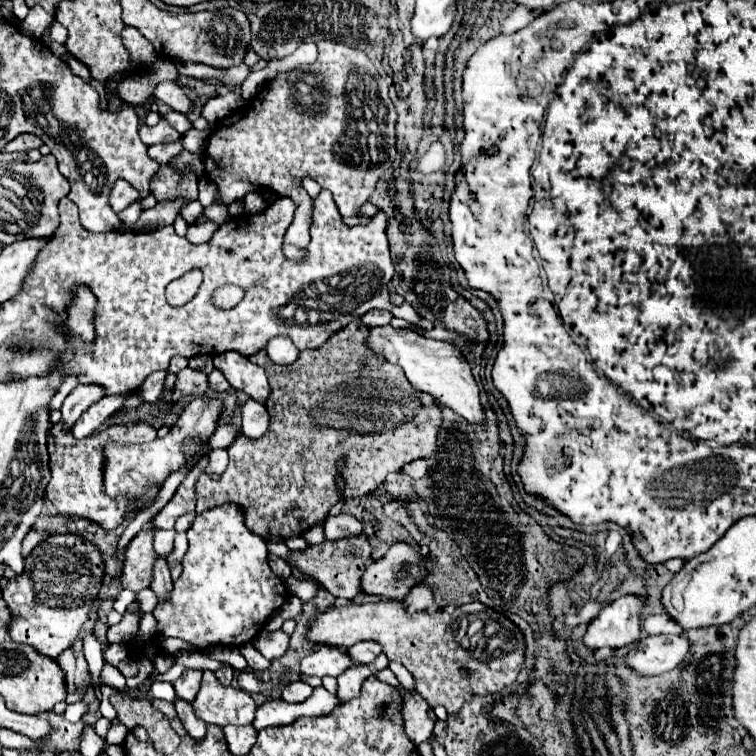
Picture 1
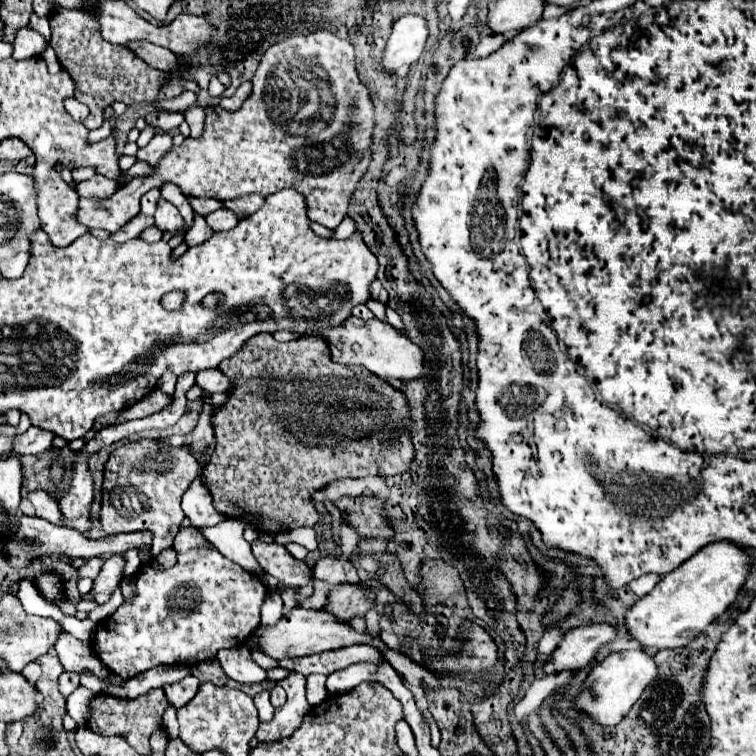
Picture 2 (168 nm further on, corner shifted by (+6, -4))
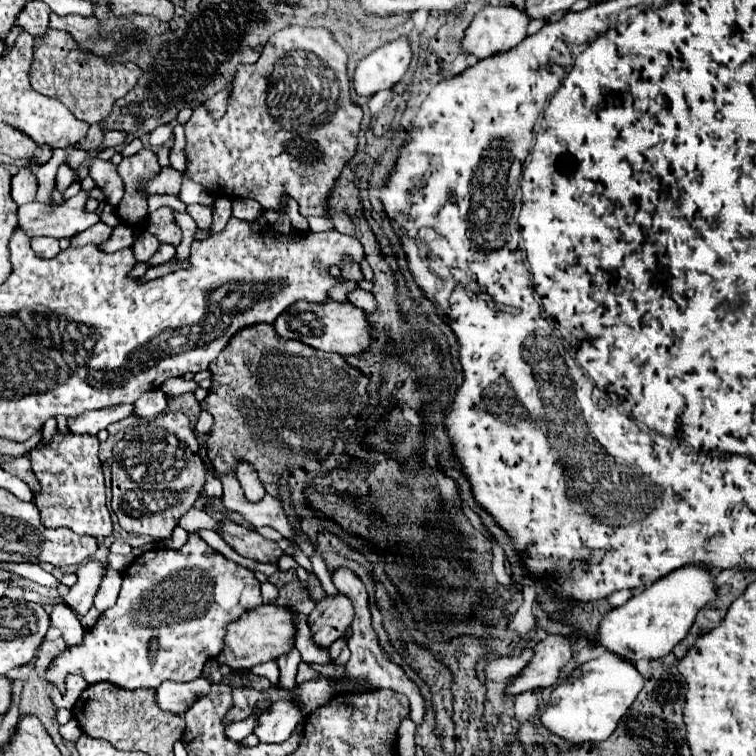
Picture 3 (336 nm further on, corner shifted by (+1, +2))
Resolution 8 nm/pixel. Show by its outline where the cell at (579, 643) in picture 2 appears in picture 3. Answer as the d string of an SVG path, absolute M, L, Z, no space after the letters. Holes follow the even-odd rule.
M549 635L533 647L533 657L525 669L511 679L505 695L545 689L557 683L559 671L571 661L571 643L561 635Z

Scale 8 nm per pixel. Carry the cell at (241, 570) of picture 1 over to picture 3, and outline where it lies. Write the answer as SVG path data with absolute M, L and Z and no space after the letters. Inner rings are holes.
M191 533L181 549L159 547L143 553L123 571L123 585L117 603L103 611L91 629L85 629L79 645L67 647L47 669L45 681L65 691L65 675L81 675L87 685L109 681L121 689L157 689L163 681L193 681L203 673L207 659L213 659L223 649L223 633L231 621L237 621L239 613L259 607L261 591L253 571L227 561L221 553L205 545L197 533ZM157 639L157 657L149 659L149 641Z

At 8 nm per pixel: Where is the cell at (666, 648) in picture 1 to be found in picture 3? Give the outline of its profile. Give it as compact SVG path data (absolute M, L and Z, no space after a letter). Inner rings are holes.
M603 653L601 657L587 661L573 669L573 673L561 681L549 697L549 703L541 711L541 725L573 745L587 741L605 741L613 731L623 713L631 707L639 689L643 687L643 677L629 661L615 657L613 653Z

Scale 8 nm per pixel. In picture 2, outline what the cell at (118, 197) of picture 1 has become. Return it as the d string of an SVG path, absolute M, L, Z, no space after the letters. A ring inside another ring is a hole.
M94 175L92 179L88 181L82 181L76 185L78 187L78 193L82 197L92 197L92 199L108 199L116 193L116 189L120 187L116 181L110 181L106 179L104 175Z

